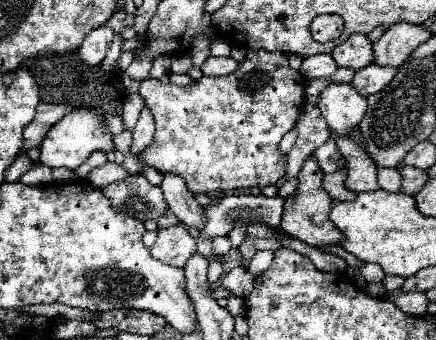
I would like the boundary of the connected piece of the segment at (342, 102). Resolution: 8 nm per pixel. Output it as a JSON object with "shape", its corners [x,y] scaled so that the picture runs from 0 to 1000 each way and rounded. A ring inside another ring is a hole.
{"shape":[[[755,241],[732,276],[727,318],[759,382],[768,382],[778,400],[796,400],[796,388],[837,341],[842,288],[823,282],[805,247]]]}

